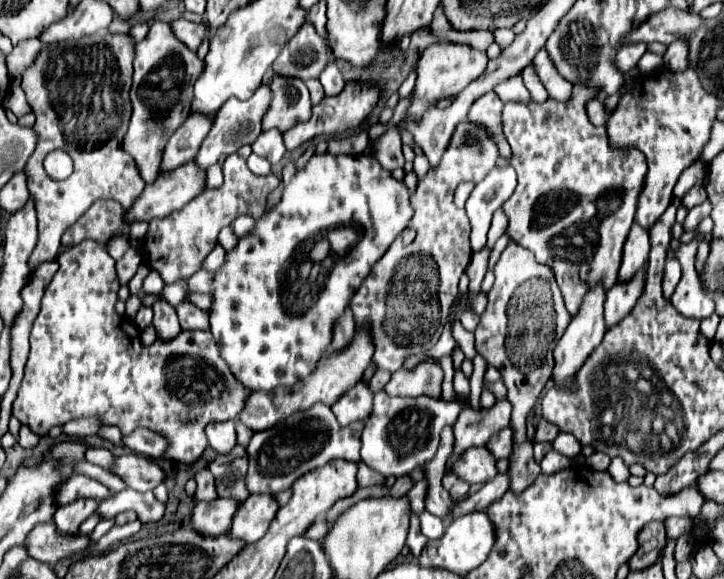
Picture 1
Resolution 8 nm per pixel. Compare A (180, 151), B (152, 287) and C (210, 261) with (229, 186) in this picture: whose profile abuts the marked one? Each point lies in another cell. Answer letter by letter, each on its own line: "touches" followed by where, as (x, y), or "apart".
A: apart
B: touches (160, 274)
C: touches (207, 254)

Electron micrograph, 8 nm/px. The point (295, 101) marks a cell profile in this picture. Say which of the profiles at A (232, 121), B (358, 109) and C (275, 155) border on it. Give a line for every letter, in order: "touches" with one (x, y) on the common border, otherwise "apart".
A: touches (268, 105)
B: touches (300, 121)
C: touches (272, 128)

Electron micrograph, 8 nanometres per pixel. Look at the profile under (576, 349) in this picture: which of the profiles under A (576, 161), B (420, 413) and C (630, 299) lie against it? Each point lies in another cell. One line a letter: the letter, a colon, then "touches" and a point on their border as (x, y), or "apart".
A: touches (586, 295)
B: apart
C: touches (603, 311)

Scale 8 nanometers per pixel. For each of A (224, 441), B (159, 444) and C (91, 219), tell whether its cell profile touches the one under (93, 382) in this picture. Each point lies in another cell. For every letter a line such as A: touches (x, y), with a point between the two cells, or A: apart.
A: touches (214, 421)
B: touches (154, 432)
C: touches (84, 240)

